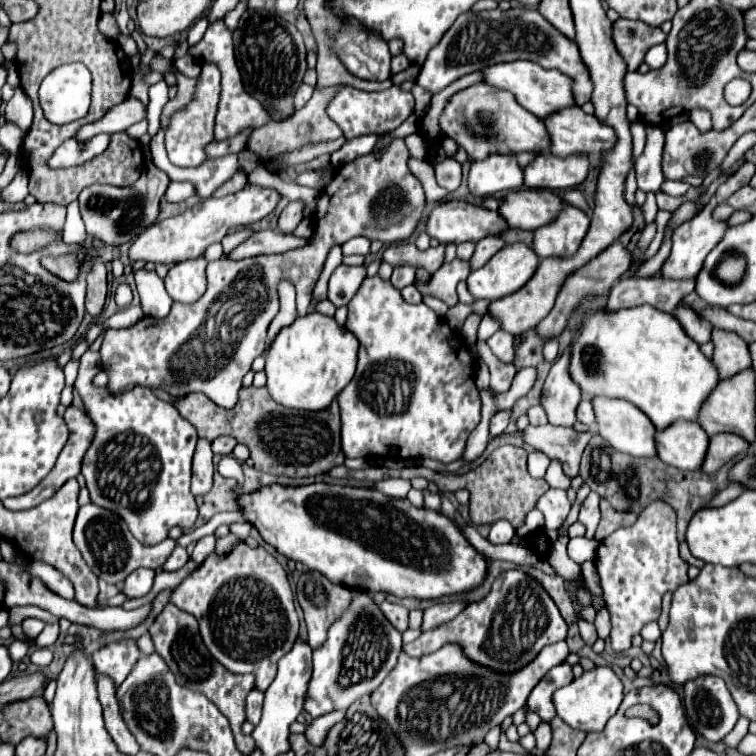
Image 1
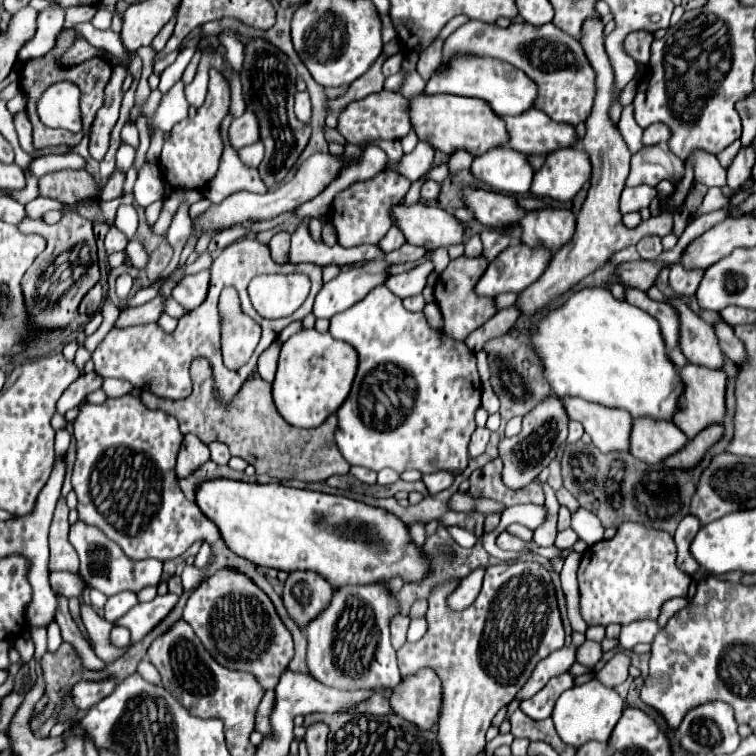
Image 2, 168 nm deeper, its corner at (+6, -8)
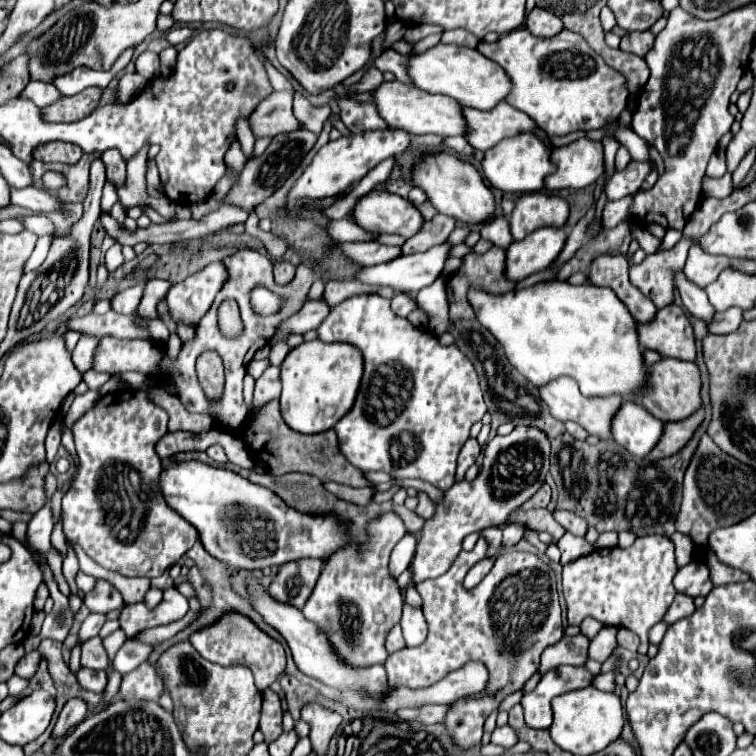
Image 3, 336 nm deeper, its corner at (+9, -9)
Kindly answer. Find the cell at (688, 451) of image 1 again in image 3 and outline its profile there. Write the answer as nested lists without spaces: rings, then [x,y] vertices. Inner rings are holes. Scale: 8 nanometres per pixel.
[[[625,400],[613,418],[613,440],[627,452],[645,458],[663,436],[663,426],[639,402]]]

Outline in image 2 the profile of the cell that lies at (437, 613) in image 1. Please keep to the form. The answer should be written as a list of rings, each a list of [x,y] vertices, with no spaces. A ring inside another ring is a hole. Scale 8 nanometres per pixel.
[[[482,567],[474,569],[468,577],[464,577],[464,579],[460,581],[458,589],[450,595],[448,605],[450,605],[454,611],[462,611],[462,609],[466,609],[468,605],[472,605],[474,599],[478,597],[478,593],[480,593],[482,577],[484,577],[484,569],[482,569]]]

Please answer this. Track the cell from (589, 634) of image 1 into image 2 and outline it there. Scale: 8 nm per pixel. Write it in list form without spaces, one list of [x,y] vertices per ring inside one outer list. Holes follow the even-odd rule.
[[[586,641],[580,649],[578,649],[578,661],[582,665],[596,665],[602,657],[602,649],[600,649],[600,643],[594,643],[594,641]]]

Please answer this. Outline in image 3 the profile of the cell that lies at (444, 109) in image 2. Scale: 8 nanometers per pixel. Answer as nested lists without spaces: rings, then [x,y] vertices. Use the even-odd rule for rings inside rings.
[[[395,80],[395,82],[383,82],[373,92],[373,100],[377,102],[379,114],[391,128],[407,130],[413,136],[419,136],[419,134],[439,134],[443,138],[467,136],[463,106],[459,102],[455,102],[451,96],[429,94],[425,90],[419,90],[417,86],[407,86],[407,84],[401,84],[399,80]]]

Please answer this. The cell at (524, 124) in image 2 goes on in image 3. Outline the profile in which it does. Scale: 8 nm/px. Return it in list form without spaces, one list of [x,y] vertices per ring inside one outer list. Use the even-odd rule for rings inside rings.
[[[501,102],[493,110],[463,108],[463,114],[469,124],[469,132],[465,138],[473,148],[481,152],[493,148],[503,138],[513,138],[523,132],[535,134],[537,130],[535,120],[527,118],[527,114],[523,114],[521,110],[515,110],[507,102]]]

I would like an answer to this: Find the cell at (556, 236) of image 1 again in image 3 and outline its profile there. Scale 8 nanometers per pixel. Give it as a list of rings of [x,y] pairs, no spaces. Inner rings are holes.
[[[543,192],[521,196],[509,218],[511,234],[515,240],[523,240],[539,228],[563,228],[569,218],[569,204],[559,196],[547,196]]]

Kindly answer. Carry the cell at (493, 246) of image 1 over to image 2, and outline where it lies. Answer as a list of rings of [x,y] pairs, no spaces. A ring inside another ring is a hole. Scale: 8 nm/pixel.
[[[484,229],[482,231],[482,243],[484,243],[484,257],[492,261],[500,251],[504,251],[510,245],[510,235],[498,231],[498,229]]]

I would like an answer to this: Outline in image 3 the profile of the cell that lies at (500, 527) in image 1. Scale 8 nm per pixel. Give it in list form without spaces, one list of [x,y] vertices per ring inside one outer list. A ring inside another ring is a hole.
[[[509,524],[507,528],[503,528],[503,550],[513,548],[519,540],[523,538],[523,524]]]

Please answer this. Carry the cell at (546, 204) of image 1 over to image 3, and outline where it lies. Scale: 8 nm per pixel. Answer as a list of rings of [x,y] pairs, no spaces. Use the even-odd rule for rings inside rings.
[[[437,154],[437,156],[425,156],[415,164],[413,182],[419,186],[431,204],[447,216],[453,216],[455,220],[461,220],[465,224],[483,224],[493,218],[493,212],[497,208],[493,192],[483,184],[481,174],[467,162],[457,160],[449,154]]]

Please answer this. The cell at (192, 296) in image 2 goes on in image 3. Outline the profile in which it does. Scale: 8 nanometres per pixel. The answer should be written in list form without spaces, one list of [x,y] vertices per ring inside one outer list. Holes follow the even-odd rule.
[[[211,262],[201,272],[195,272],[183,282],[173,284],[165,296],[173,320],[195,326],[199,318],[209,310],[225,280],[227,272],[223,270],[223,264]]]

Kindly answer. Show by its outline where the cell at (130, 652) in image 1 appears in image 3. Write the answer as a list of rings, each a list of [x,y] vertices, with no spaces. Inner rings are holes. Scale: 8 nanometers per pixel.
[[[71,698],[71,702],[67,702],[57,718],[57,724],[53,728],[53,736],[61,738],[65,736],[73,726],[77,726],[87,714],[87,704],[81,698]]]

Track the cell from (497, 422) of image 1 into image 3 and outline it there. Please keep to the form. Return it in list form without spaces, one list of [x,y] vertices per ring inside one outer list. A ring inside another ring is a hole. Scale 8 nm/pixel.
[[[469,438],[469,440],[463,444],[461,452],[459,452],[457,476],[455,476],[457,480],[463,480],[463,476],[465,476],[467,468],[475,464],[475,460],[477,460],[477,456],[479,456],[479,454],[481,454],[481,446],[479,446],[479,442],[477,442],[475,438]]]

